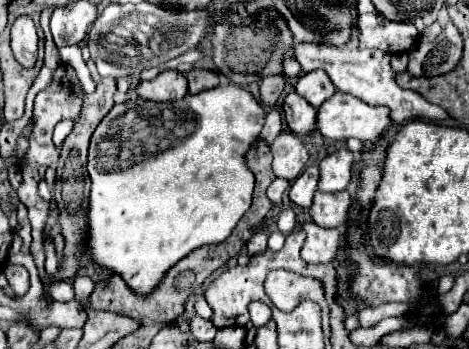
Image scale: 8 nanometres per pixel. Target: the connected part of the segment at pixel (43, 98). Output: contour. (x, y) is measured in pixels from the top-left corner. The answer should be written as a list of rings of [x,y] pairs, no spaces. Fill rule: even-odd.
[[[58,65],[54,69],[54,75],[52,75],[52,83],[40,91],[36,95],[36,101],[34,101],[34,117],[32,117],[32,131],[28,135],[28,149],[26,153],[22,155],[18,167],[20,167],[20,173],[22,173],[22,185],[18,187],[18,197],[20,201],[28,207],[28,217],[30,217],[30,223],[32,223],[32,257],[36,261],[36,267],[38,267],[38,273],[40,273],[40,279],[46,279],[46,273],[44,273],[44,261],[46,261],[46,253],[44,253],[44,229],[46,229],[46,219],[48,219],[48,201],[44,201],[40,195],[38,195],[38,183],[40,183],[40,175],[38,175],[38,167],[40,165],[50,165],[52,161],[58,159],[58,153],[56,153],[56,147],[52,143],[52,131],[56,127],[58,121],[62,119],[70,119],[70,121],[76,121],[78,115],[80,115],[80,107],[82,107],[82,101],[84,101],[84,89],[78,81],[78,75],[74,71],[72,65]]]

